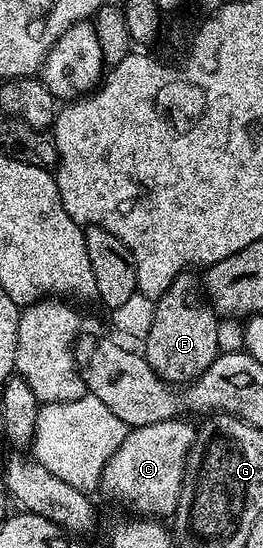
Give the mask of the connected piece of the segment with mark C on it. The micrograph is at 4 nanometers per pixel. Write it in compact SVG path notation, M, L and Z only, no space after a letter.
M177 417L133 427L104 464L101 489L106 489L116 501L131 506L135 515L169 519L178 509L188 455L196 445L195 423L182 421L181 417Z

